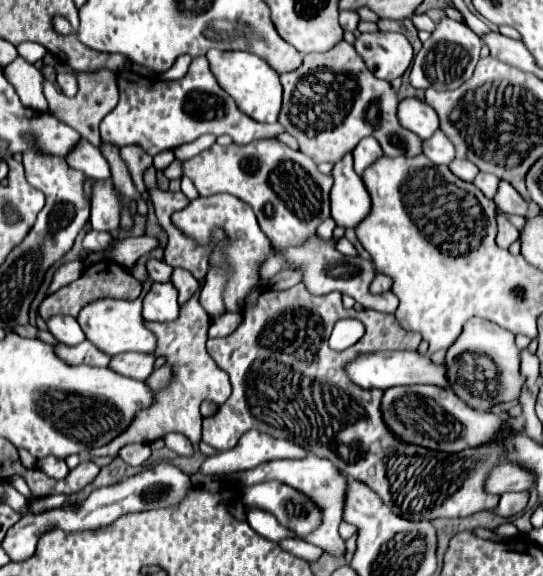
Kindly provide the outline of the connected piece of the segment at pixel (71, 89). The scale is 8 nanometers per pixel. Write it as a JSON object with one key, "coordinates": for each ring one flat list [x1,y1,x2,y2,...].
{"coordinates":[[60,72,58,84,66,96,74,96,78,92,78,78,72,72]]}

